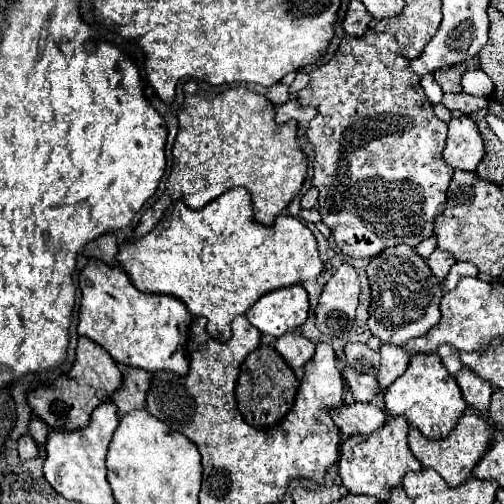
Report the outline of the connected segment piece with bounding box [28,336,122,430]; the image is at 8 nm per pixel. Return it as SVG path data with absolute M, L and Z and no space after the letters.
M80 336L78 346L76 346L76 360L72 368L66 374L58 376L52 384L32 388L28 392L28 406L50 428L80 430L90 422L90 412L98 404L108 400L110 394L120 388L120 382L122 382L122 372L116 366L116 362L110 358L110 354L102 350L102 346Z

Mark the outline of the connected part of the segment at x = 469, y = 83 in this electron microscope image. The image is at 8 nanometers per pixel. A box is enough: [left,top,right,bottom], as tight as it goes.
[462,68,492,98]

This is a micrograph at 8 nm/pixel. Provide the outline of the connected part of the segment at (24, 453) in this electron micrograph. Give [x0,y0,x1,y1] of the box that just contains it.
[18,434,38,460]

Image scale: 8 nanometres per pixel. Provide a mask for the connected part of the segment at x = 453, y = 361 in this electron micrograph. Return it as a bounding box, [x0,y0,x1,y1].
[436,346,462,374]

